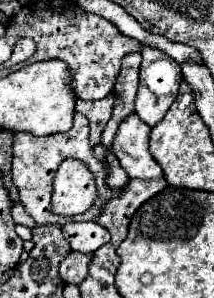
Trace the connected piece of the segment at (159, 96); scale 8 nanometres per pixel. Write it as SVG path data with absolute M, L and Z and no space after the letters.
M144 46L140 64L140 88L136 96L136 114L148 126L156 126L168 112L170 104L176 100L180 82L180 64L176 64L168 54Z

